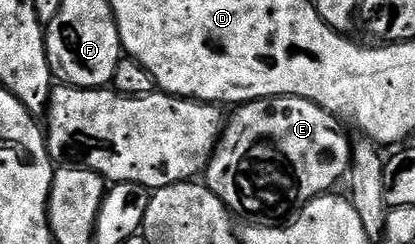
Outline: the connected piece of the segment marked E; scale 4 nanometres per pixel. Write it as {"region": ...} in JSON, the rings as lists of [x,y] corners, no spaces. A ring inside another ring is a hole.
{"region":[[[263,97],[238,106],[232,113],[207,164],[205,184],[236,218],[244,217],[244,222],[252,225],[282,226],[310,201],[330,194],[331,188],[348,176],[352,142],[343,134],[340,118],[326,113],[317,103],[304,97]]]}

